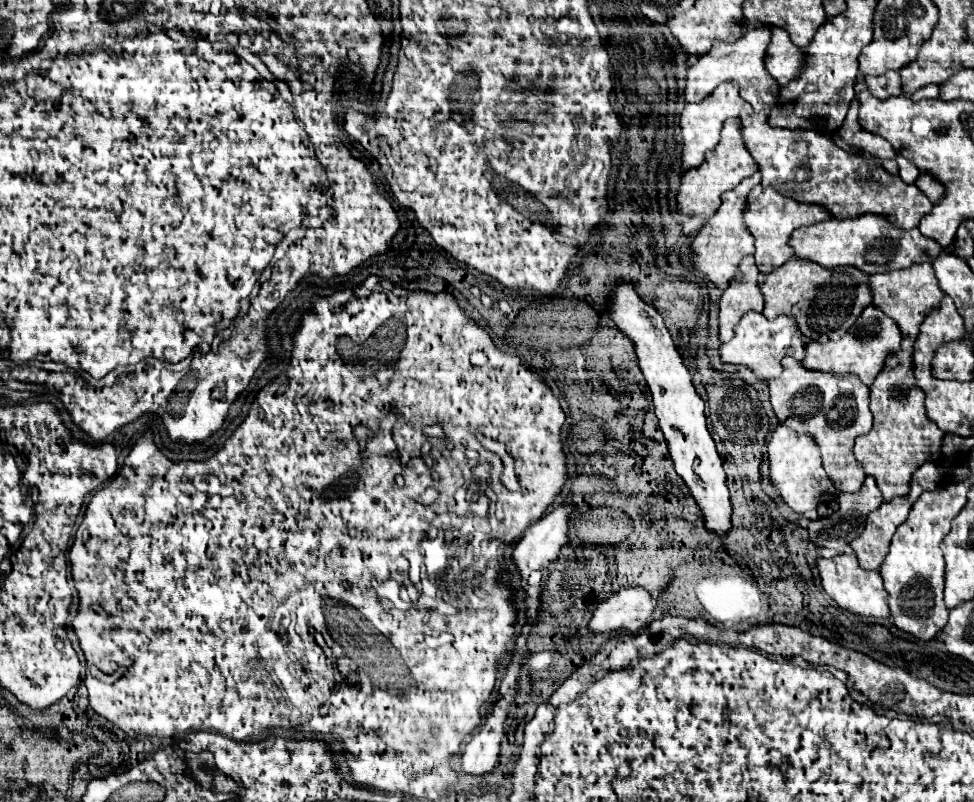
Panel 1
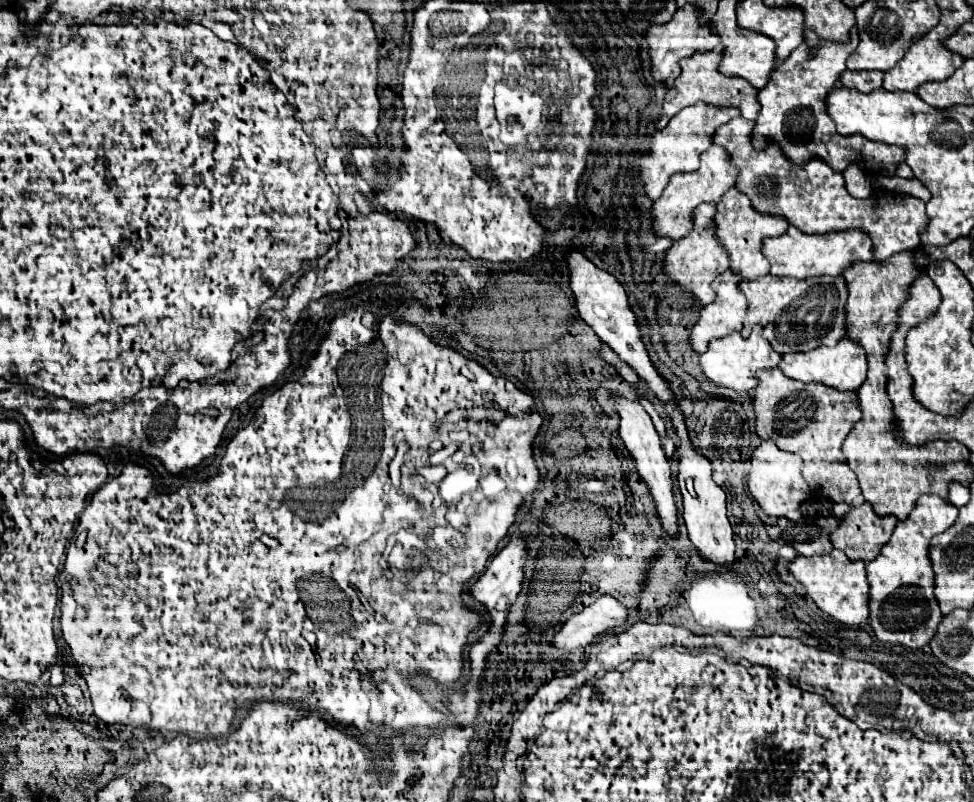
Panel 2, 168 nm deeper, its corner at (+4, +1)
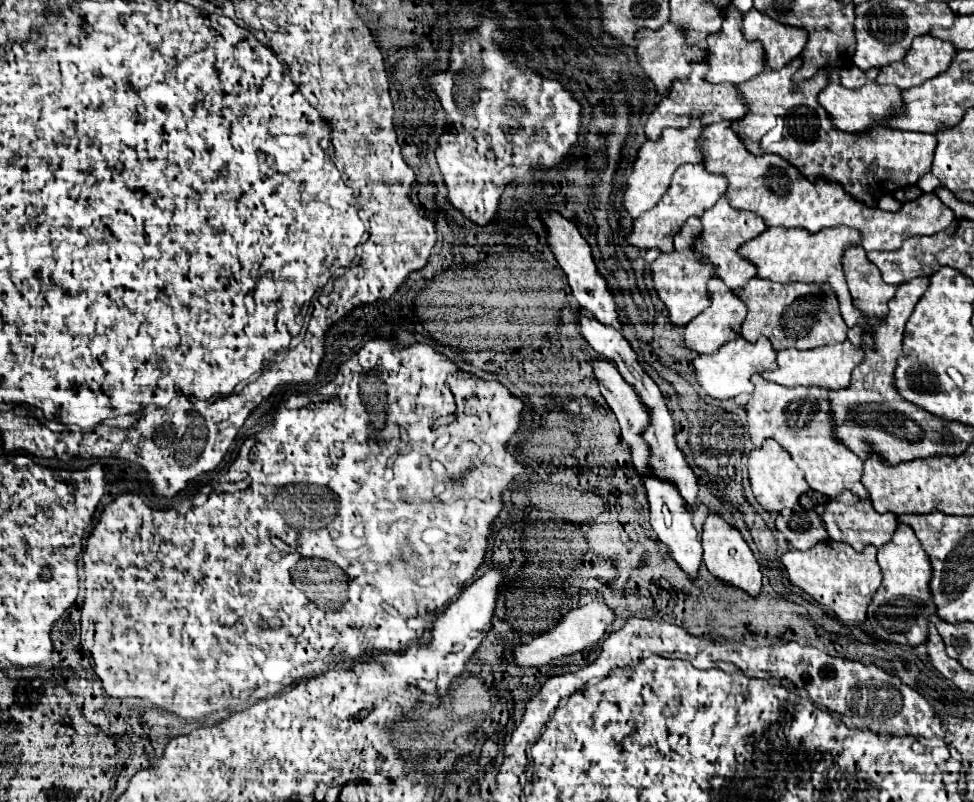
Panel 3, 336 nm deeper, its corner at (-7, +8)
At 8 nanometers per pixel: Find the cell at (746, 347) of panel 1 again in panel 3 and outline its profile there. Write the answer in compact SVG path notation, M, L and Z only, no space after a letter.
M737 336L735 340L725 342L715 354L701 354L695 358L695 372L697 372L697 382L703 386L703 390L713 396L713 398L733 398L739 396L743 392L753 392L753 384L751 384L751 376L755 372L767 372L767 370L775 370L777 368L777 360L775 360L777 352L771 346L771 340L767 336L761 336L755 344L745 340L743 336Z

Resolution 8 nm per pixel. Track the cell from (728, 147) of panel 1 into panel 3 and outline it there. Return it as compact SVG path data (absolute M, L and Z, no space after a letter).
M703 162L685 164L685 166L677 168L665 196L655 204L653 210L643 212L643 216L639 216L633 222L633 232L629 236L629 244L645 248L645 250L657 246L663 252L671 252L673 250L673 238L681 230L685 220L689 216L701 216L707 208L711 208L715 204L715 200L719 200L719 196L723 196L727 192L727 188L729 188L727 176L709 172Z

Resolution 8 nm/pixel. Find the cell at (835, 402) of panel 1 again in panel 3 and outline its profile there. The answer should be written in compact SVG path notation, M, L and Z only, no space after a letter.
M761 374L751 376L751 382L755 384L755 392L745 408L749 414L749 434L757 448L765 438L775 438L787 452L791 452L809 486L825 496L839 496L843 490L851 490L857 496L867 496L867 490L861 484L863 460L835 438L835 416L827 388L787 388L765 380Z

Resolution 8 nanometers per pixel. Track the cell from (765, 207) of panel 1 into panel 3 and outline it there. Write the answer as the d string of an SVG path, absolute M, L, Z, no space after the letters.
M721 196L717 200L717 204L713 208L709 208L703 216L701 216L701 222L703 222L703 236L699 236L699 240L695 242L695 250L699 252L701 258L705 260L713 260L715 268L717 268L717 276L731 288L731 290L737 290L737 288L743 288L743 284L747 284L747 280L751 280L755 274L757 274L757 268L753 262L749 262L747 258L743 258L739 254L739 248L759 236L759 232L763 232L767 228L767 224L763 222L763 218L755 216L755 212L749 212L749 210L737 210L729 204L729 198L727 196Z

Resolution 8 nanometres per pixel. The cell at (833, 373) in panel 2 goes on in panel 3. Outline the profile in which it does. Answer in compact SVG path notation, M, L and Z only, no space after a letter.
M849 340L841 342L841 344L833 344L833 346L819 346L819 348L811 348L811 350L797 350L797 348L787 348L787 350L779 350L777 352L777 364L779 368L775 372L765 372L763 378L783 384L783 386L827 386L831 390L841 390L847 388L849 380L851 380L851 372L853 368L865 358L863 348L851 344Z

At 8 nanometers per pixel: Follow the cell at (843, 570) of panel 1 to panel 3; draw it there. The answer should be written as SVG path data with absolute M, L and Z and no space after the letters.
M825 540L805 552L785 552L781 556L781 562L795 586L813 596L819 604L829 606L845 624L857 624L865 622L867 606L871 604L871 598L881 584L881 568L875 554L875 548L865 548L857 552L849 544Z

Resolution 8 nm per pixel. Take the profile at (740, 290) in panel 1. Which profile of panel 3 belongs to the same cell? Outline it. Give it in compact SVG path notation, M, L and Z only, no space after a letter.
M713 276L707 284L707 290L711 292L711 306L685 326L685 344L697 354L715 354L725 344L725 340L733 340L735 336L739 336L741 322L747 316L745 302L733 290L729 290L721 278Z

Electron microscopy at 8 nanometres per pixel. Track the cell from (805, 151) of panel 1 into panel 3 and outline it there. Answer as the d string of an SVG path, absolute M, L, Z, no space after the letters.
M717 122L705 128L703 132L703 162L711 172L723 172L729 178L727 196L731 206L739 210L751 210L761 216L767 226L785 226L785 228L805 228L809 232L819 232L827 226L849 226L861 232L863 248L867 252L885 252L895 250L903 240L911 236L931 236L947 228L955 214L947 208L937 194L921 194L917 200L905 202L897 212L885 212L877 206L863 204L855 200L841 184L817 178L805 178L791 162L777 154L753 156L741 136L731 128L733 122Z

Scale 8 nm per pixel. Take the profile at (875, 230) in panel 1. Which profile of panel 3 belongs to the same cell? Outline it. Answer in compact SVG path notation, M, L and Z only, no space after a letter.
M839 226L839 228L823 228L815 234L803 230L803 228L767 228L757 238L749 240L741 248L741 256L747 256L757 266L757 276L763 276L773 282L829 282L835 288L835 294L839 294L839 306L841 316L845 324L851 328L859 322L861 312L855 310L851 294L845 284L841 258L849 246L859 246L861 236L853 228Z

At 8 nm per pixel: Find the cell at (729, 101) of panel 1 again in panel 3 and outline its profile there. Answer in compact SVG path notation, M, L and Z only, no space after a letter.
M665 128L661 138L655 140L647 140L639 152L637 152L637 160L633 164L633 174L627 180L627 190L625 190L625 210L633 216L639 218L643 212L651 210L661 196L667 192L671 176L675 174L675 170L683 164L689 162L701 162L703 160L703 152L701 152L701 132L689 132L689 128Z

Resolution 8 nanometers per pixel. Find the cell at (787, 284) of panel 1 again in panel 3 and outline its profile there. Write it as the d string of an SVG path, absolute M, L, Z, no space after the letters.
M753 276L743 288L737 290L743 296L743 302L749 308L747 320L741 324L741 336L747 340L757 340L761 334L767 336L773 348L797 348L809 350L825 344L839 344L847 340L847 324L839 314L839 302L833 288L823 284L807 284L807 282L789 282L777 284L759 276Z

